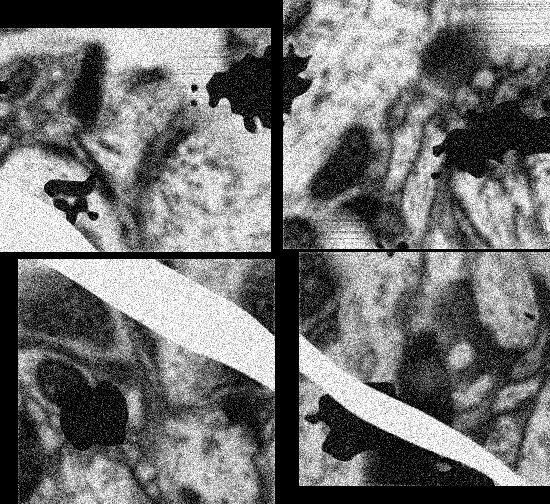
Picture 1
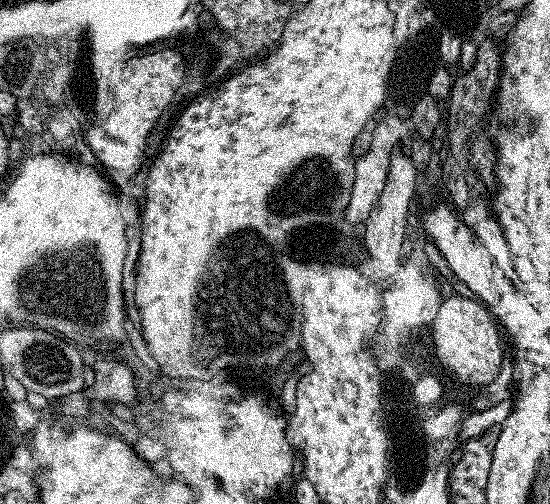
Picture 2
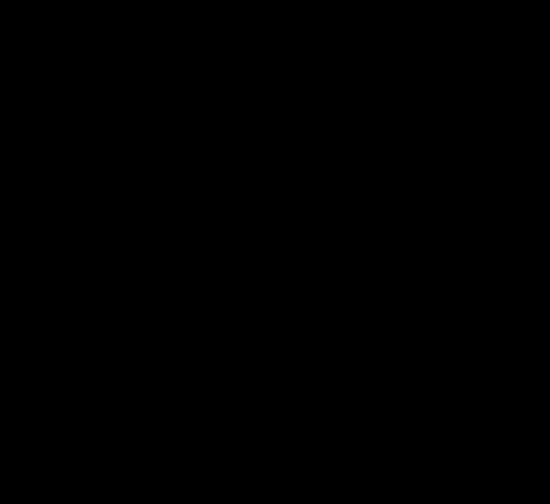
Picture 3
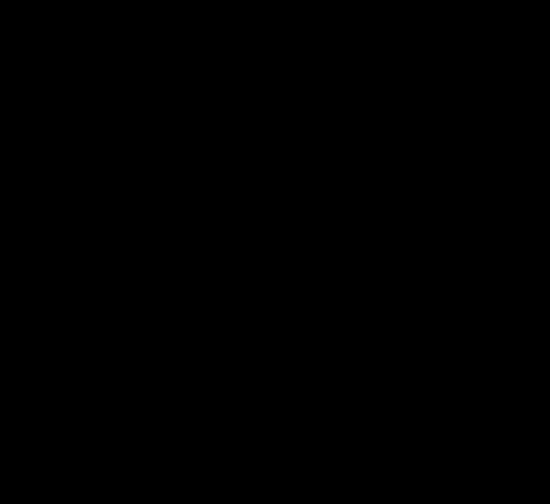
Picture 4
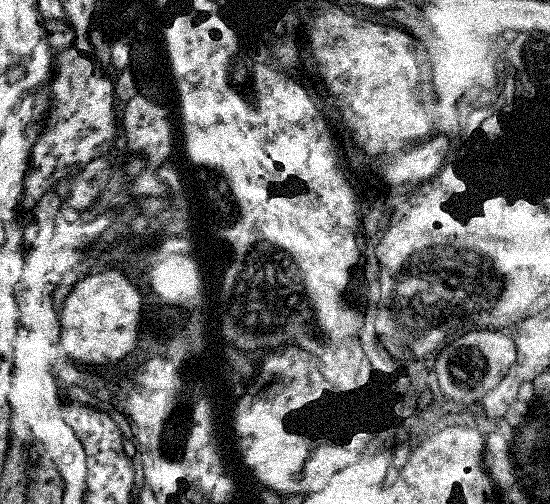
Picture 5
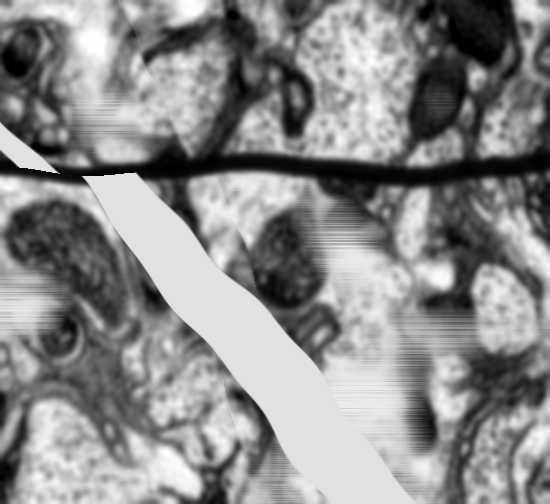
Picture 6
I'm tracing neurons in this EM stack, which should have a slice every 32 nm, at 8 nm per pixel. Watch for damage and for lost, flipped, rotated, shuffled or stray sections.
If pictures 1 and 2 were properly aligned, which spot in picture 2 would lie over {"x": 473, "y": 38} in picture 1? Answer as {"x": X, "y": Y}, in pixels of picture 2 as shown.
{"x": 428, "y": 40}

